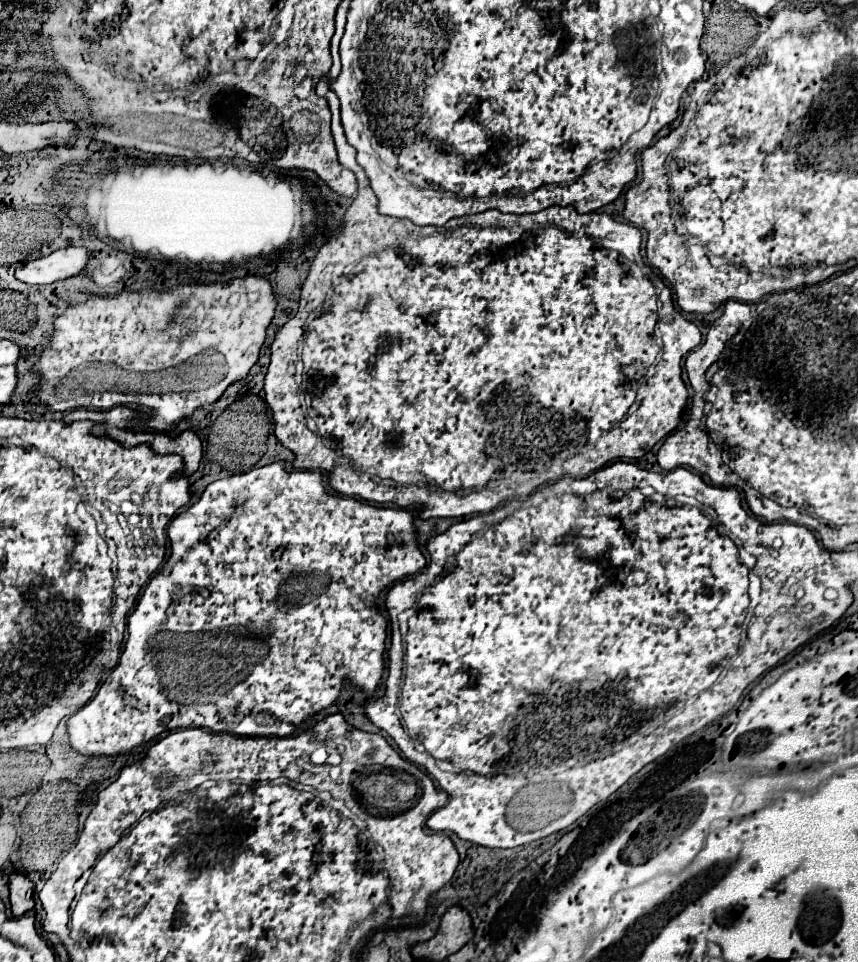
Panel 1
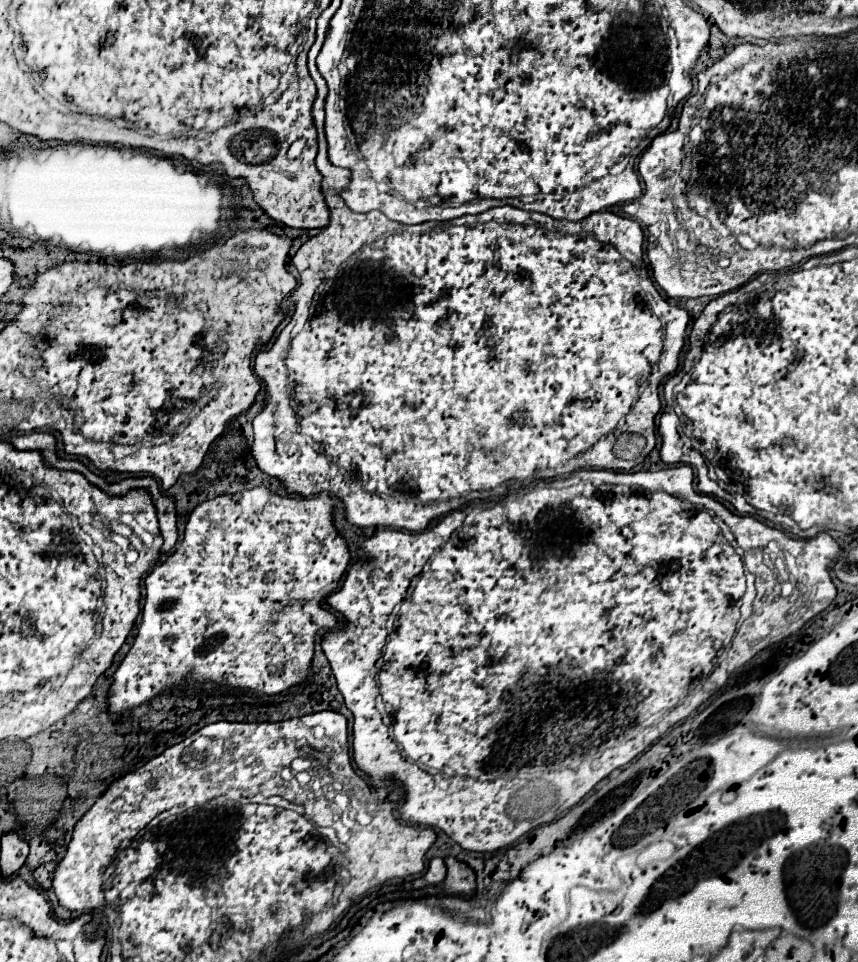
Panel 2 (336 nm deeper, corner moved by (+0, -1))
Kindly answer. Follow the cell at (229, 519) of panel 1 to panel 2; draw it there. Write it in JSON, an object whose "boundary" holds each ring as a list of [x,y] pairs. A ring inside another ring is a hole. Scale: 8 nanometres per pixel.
{"boundary":[[[260,486],[236,494],[222,494],[216,496],[214,500],[206,500],[200,506],[194,508],[186,522],[186,532],[182,544],[170,554],[162,564],[156,564],[148,578],[144,580],[146,584],[146,598],[144,598],[144,608],[142,608],[142,622],[138,626],[138,634],[134,638],[134,644],[126,658],[120,662],[118,670],[112,676],[112,684],[108,690],[108,712],[124,712],[130,708],[136,708],[140,704],[150,702],[162,692],[172,690],[176,684],[186,684],[186,682],[214,682],[216,686],[236,686],[260,694],[280,694],[290,690],[292,686],[298,686],[308,678],[308,672],[312,668],[312,658],[314,658],[314,636],[318,630],[338,630],[340,622],[338,618],[326,610],[324,596],[330,596],[336,592],[340,578],[344,576],[348,564],[350,564],[350,554],[348,554],[348,544],[340,536],[340,532],[334,526],[334,502],[330,494],[320,494],[320,498],[302,498],[302,496],[278,496],[270,488]]]}

